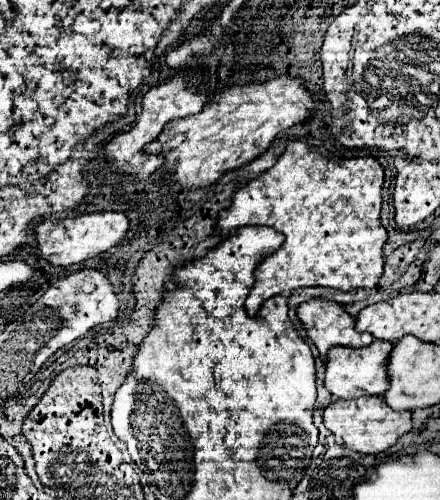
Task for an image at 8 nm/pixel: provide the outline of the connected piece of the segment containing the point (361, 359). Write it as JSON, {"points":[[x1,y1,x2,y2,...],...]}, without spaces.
{"points":[[375,339,369,347,351,349,351,347,331,347,327,353,327,373,325,373,325,387,337,399,361,397,361,395,383,395,389,385,387,377,387,359,393,345,389,341]]}

